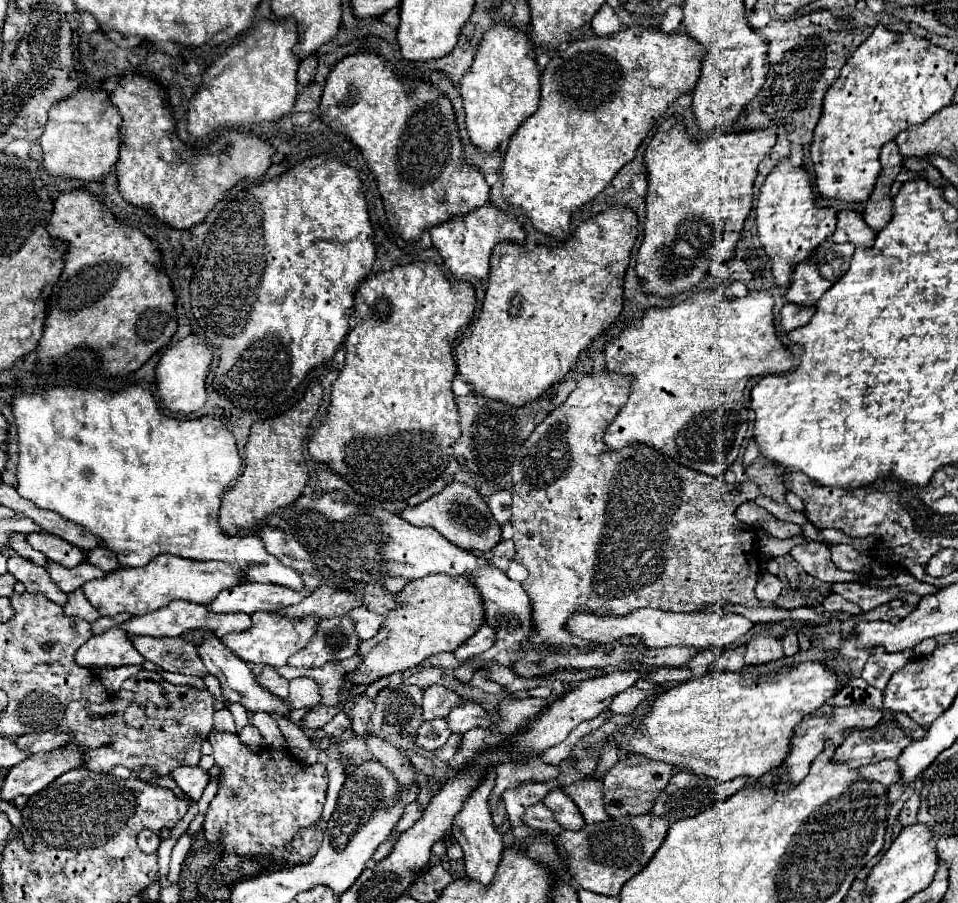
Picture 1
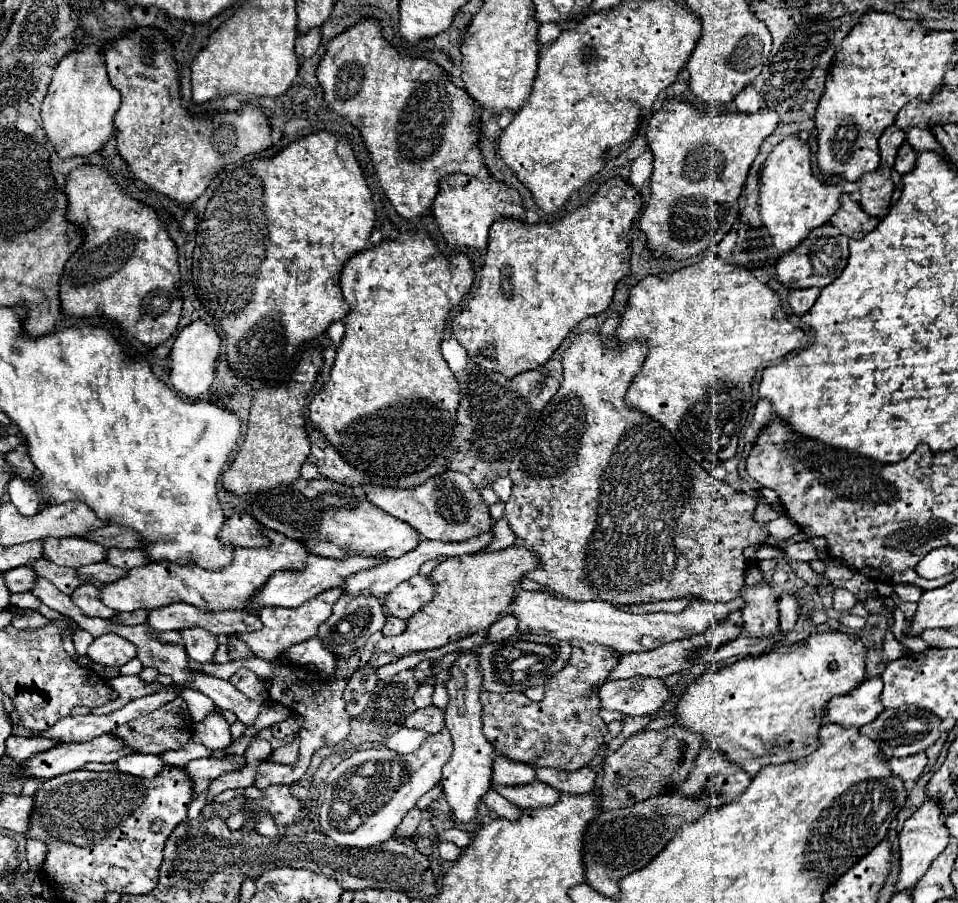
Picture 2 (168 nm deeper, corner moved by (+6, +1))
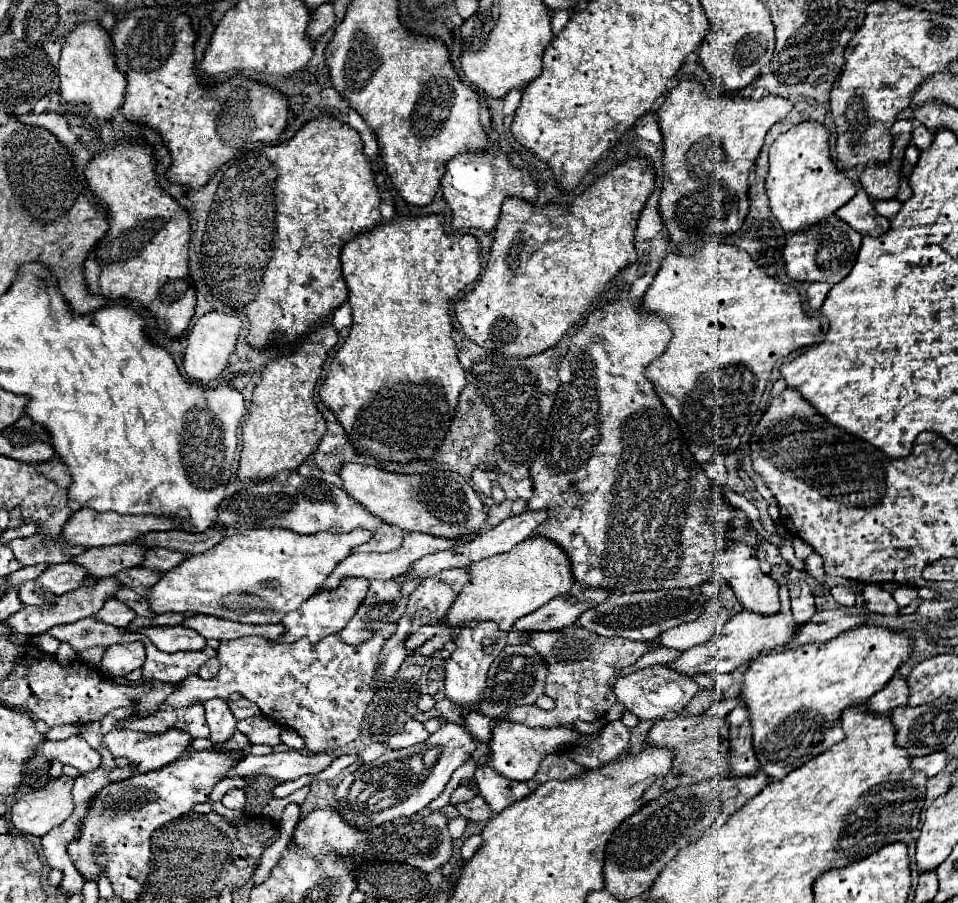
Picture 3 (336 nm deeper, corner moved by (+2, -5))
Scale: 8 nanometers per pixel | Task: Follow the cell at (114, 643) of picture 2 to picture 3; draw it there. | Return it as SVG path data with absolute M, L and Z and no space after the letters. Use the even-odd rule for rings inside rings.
M140 641L136 643L118 643L118 645L110 645L104 651L102 657L102 669L116 677L116 675L128 675L134 669L140 669L144 665L146 653L144 653L144 645Z

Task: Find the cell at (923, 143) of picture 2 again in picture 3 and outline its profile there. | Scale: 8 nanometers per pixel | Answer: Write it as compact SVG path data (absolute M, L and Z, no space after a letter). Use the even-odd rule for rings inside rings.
M920 123L914 125L914 131L912 131L912 143L914 143L920 151L926 149L926 147L930 147L932 139L934 139L934 133L932 133L932 131L928 131L928 129L926 129L924 125L920 125Z

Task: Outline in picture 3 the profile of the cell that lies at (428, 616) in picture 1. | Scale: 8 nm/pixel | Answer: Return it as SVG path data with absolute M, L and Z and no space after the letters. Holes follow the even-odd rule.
M530 537L508 553L492 555L468 565L468 577L468 583L444 615L444 623L454 635L466 629L472 621L494 621L502 631L508 631L516 619L536 611L554 597L570 593L574 587L566 553L544 537Z

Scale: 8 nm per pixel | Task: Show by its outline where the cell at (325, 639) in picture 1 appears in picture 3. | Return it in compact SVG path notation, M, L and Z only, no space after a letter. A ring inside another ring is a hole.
M372 581L366 599L360 603L338 637L348 645L362 645L374 637L376 627L398 621L406 601L408 597L400 597L398 581Z

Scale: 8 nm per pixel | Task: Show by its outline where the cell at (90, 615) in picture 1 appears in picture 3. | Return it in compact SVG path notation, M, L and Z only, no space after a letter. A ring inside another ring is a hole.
M112 597L112 599L106 599L102 609L96 611L94 617L96 617L96 621L102 621L102 623L108 623L114 627L126 627L136 617L136 613L128 605L124 605L122 601Z

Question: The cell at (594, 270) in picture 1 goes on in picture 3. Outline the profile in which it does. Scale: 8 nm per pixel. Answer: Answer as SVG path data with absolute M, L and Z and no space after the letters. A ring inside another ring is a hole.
M630 159L628 163L612 169L610 175L606 175L604 179L596 181L594 185L590 185L582 195L578 195L572 205L568 207L556 207L556 205L544 205L542 209L536 209L534 205L524 205L524 201L504 201L504 209L500 215L500 221L494 229L494 243L490 249L490 257L486 263L486 271L484 275L478 279L476 287L472 291L468 291L458 303L456 303L456 319L462 325L464 333L468 335L468 339L476 345L480 345L484 351L492 353L498 351L504 357L514 357L514 359L526 359L532 355L538 355L550 347L554 347L566 333L570 327L574 327L576 323L582 321L584 313L590 309L590 305L594 301L600 301L602 293L610 287L610 283L616 279L618 271L632 265L638 257L636 257L636 249L634 249L634 231L636 231L636 223L640 217L640 211L644 209L650 193L654 191L654 173L648 169L648 161L646 159Z

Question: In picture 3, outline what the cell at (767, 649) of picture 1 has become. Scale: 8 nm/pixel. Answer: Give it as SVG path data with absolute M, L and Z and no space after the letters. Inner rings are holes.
M744 543L726 545L724 551L714 557L712 565L714 565L714 571L728 581L728 585L732 587L732 591L736 593L738 601L744 605L746 611L760 613L760 615L774 615L774 613L780 611L778 581L774 581L770 575L760 571L756 551L750 545L744 545Z

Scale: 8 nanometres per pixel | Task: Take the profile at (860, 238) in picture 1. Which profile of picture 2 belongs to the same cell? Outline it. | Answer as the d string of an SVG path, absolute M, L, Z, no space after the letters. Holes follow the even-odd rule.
M844 193L840 197L840 207L838 211L832 215L830 219L832 225L836 225L840 229L840 233L844 233L846 237L852 239L860 239L864 235L868 235L878 223L880 217L872 217L868 215L858 201L854 201L848 193Z

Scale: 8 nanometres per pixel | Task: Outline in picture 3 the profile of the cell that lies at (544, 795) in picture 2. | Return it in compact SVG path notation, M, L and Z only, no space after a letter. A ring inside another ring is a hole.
M488 765L484 769L476 769L476 783L480 795L486 799L486 803L492 807L494 813L500 813L508 805L528 797L530 793L534 793L534 789L538 789L536 781L526 781L526 783L508 781Z

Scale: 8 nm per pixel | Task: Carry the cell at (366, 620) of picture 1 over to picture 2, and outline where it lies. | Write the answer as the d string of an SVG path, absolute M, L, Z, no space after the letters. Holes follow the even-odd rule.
M388 617L386 625L382 629L382 635L400 635L404 629L406 629L406 621L396 619L396 617Z

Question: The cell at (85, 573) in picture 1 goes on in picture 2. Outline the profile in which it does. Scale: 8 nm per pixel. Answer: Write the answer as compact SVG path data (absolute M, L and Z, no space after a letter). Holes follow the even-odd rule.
M106 561L104 563L94 563L94 565L86 565L86 567L80 567L78 569L78 577L86 583L90 579L98 579L98 581L104 581L104 583L112 583L112 581L118 581L122 577L128 575L128 569L120 569L120 567L112 567L108 565Z

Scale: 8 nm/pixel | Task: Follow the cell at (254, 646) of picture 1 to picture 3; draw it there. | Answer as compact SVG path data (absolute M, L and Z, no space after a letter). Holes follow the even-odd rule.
M352 577L348 581L342 581L340 587L334 589L334 591L314 593L312 597L308 597L304 601L304 605L300 609L288 613L282 619L282 625L284 625L286 631L274 643L292 643L292 641L298 641L300 637L308 637L312 643L318 643L320 639L328 637L332 633L338 633L348 623L348 617L352 617L352 613L356 611L356 605L360 605L360 601L364 601L368 585L370 585L368 581Z

